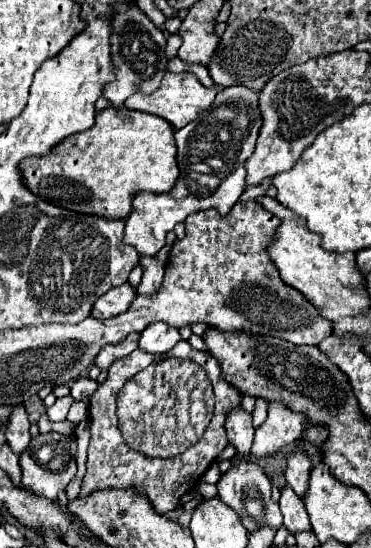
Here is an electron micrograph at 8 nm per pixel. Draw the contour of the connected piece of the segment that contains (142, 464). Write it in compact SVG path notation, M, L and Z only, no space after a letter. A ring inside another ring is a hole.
M187 340L177 342L177 346L164 356L175 356L175 358L189 358L191 362L199 364L215 390L215 414L213 420L209 422L203 438L191 446L187 452L177 454L173 458L149 458L133 448L129 448L117 428L117 416L115 416L115 402L119 392L123 390L125 382L131 380L137 372L145 370L153 360L146 360L146 352L137 348L129 356L123 360L117 360L111 368L109 368L109 376L103 384L99 384L99 388L95 390L95 394L89 400L89 420L91 420L91 444L89 444L89 456L87 456L87 474L83 478L83 486L81 486L81 498L89 496L91 492L97 490L105 490L105 488L133 488L139 494L145 494L147 500L151 502L153 510L159 514L167 514L171 510L175 510L175 506L179 504L181 496L191 492L197 482L201 480L201 476L205 474L205 470L215 462L215 458L225 450L225 446L229 444L227 436L225 436L225 416L233 410L233 408L241 408L241 400L243 396L223 380L221 376L221 368L219 362L215 358L211 358L207 352L197 352L191 344L187 344Z

